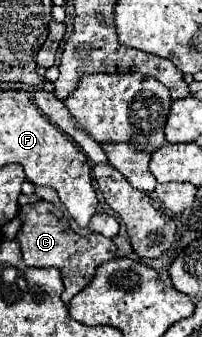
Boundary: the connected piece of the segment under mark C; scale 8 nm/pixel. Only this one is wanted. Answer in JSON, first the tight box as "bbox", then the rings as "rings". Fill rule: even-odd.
{"bbox":[16,204,116,304],"rings":[[[24,204],[18,210],[18,218],[22,222],[16,240],[20,242],[24,262],[26,266],[56,266],[64,280],[64,292],[62,302],[68,304],[94,276],[96,268],[102,262],[108,262],[114,258],[116,246],[110,238],[104,238],[102,234],[90,234],[90,236],[78,236],[72,228],[66,228],[56,214],[52,214],[44,204]]]}

